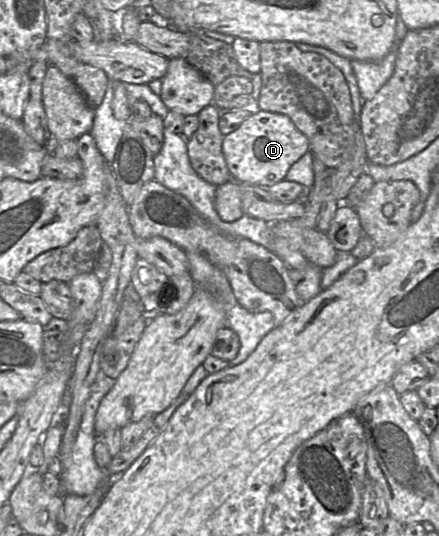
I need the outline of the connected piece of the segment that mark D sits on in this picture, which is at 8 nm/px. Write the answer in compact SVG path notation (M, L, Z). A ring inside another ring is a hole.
M258 107L222 141L222 152L231 178L260 188L268 188L283 181L290 167L308 151L306 136L288 116L262 111Z

